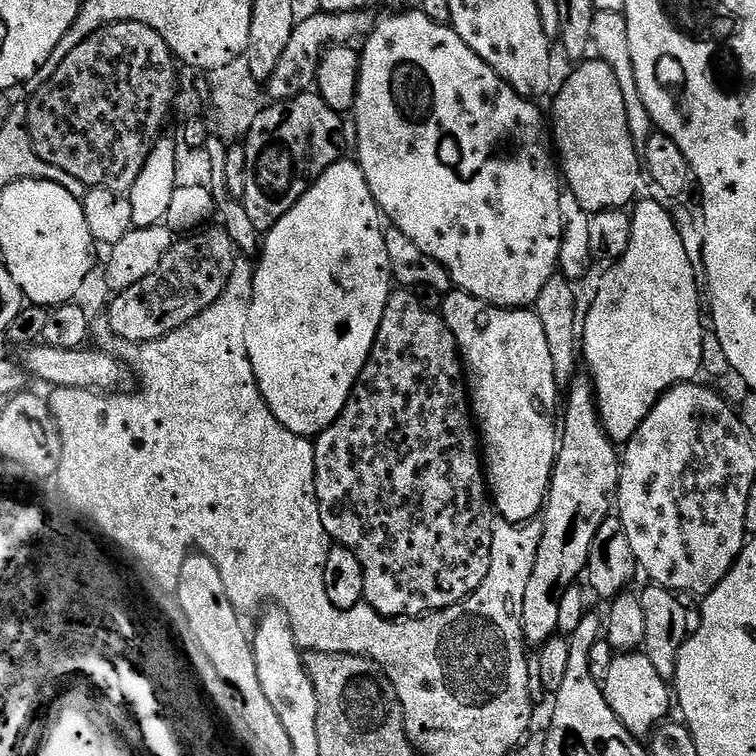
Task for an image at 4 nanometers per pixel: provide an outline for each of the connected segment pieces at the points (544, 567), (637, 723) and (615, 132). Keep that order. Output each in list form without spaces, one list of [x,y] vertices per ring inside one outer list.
[[[591,379],[573,380],[566,396],[568,405],[562,408],[556,466],[552,470],[552,484],[542,509],[544,529],[534,558],[534,570],[530,582],[526,582],[526,594],[522,598],[522,630],[525,641],[532,646],[542,645],[560,632],[558,613],[562,594],[566,594],[566,590],[573,587],[587,569],[594,534],[598,534],[598,526],[609,519],[611,512],[608,511],[613,511],[613,497],[620,485],[622,456],[600,424]]]
[[[637,650],[627,654],[616,654],[612,657],[610,674],[602,681],[604,697],[614,710],[614,714],[626,726],[626,730],[637,738],[651,737],[652,733],[665,723],[668,707],[673,707],[674,696],[670,691],[669,681],[654,670],[654,662],[644,655],[643,651]]]
[[[599,58],[585,59],[573,68],[576,69],[565,78],[564,85],[556,96],[552,116],[550,112],[554,148],[558,153],[563,183],[567,191],[572,192],[574,198],[578,198],[578,206],[582,206],[582,210],[589,214],[605,212],[611,208],[627,209],[637,199],[640,176],[642,180],[642,156],[634,146],[634,138],[630,138],[630,122],[626,122],[626,102],[622,99],[618,78],[606,61]]]

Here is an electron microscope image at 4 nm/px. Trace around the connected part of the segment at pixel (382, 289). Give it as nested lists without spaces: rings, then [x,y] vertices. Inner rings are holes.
[[[341,158],[314,181],[310,190],[306,190],[306,194],[302,194],[299,202],[263,237],[262,251],[259,253],[259,256],[261,255],[260,264],[258,262],[255,265],[252,300],[248,303],[249,325],[246,326],[246,350],[250,354],[250,366],[254,370],[254,378],[258,382],[262,398],[268,404],[276,421],[293,437],[315,438],[327,430],[342,414],[352,393],[352,387],[355,386],[356,379],[360,377],[360,372],[364,369],[370,350],[374,346],[376,331],[382,322],[382,314],[386,310],[386,302],[394,291],[390,258],[386,258],[385,231],[386,224],[382,219],[382,213],[376,204],[374,194],[366,182],[366,174],[360,169],[359,163],[355,159]]]

